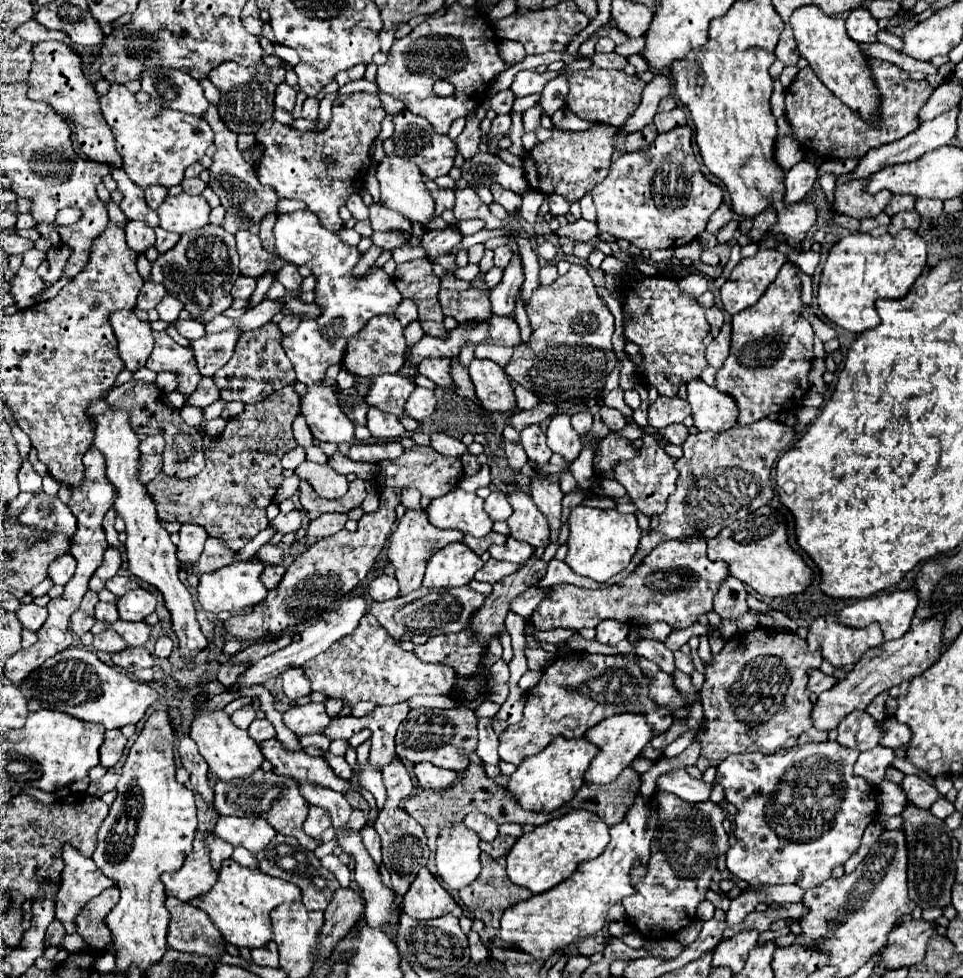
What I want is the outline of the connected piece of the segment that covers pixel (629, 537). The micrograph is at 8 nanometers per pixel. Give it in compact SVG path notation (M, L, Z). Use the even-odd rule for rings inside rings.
M578 505L570 511L570 537L566 563L578 575L590 577L598 583L608 581L612 575L624 571L632 561L642 529L638 527L636 515L620 515L616 509L594 509Z

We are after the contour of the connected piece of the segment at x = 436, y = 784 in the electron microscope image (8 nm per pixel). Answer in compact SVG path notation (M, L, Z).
M416 763L414 773L416 773L416 779L422 789L446 789L458 777L456 771L440 769L432 763Z

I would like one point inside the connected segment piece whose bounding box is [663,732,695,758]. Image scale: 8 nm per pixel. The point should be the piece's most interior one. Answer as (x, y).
(676, 747)

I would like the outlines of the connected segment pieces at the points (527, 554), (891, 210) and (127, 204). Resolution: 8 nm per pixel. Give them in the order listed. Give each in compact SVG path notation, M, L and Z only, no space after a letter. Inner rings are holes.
M512 537L504 545L492 545L488 551L498 561L510 561L510 563L518 563L518 565L522 565L524 561L528 561L534 555L532 545L528 545L524 541L516 541Z
M894 195L892 201L886 205L884 213L888 213L888 215L892 217L892 215L902 213L902 211L912 211L912 209L914 209L914 203L916 203L914 197L908 197L908 195Z
M112 167L112 177L118 183L118 191L124 195L124 199L120 203L120 209L124 211L124 215L130 221L146 221L150 227L156 227L158 213L146 205L142 189L136 183L132 183L132 179L128 175L124 175L124 169Z

